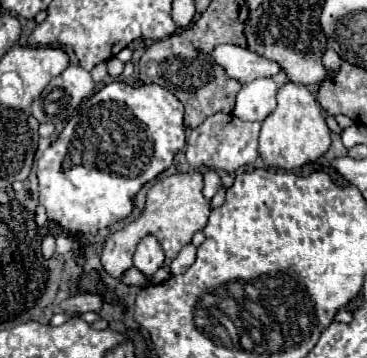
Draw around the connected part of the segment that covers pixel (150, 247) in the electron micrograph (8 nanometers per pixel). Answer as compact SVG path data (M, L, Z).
M145 236L133 256L133 266L145 276L153 276L165 264L165 254L153 236Z

